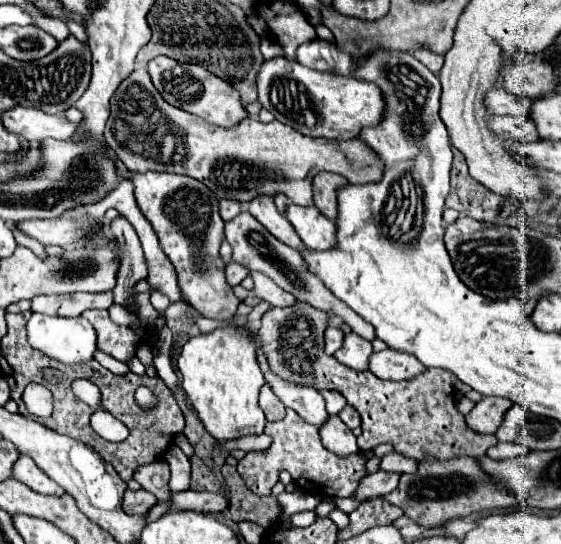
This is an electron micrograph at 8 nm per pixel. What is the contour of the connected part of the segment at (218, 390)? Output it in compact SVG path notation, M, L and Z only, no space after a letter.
M218 328L212 334L200 334L184 344L178 368L182 372L182 388L196 410L204 430L218 442L238 440L250 434L262 434L266 418L258 406L258 394L264 376L256 362L254 342L242 328Z

